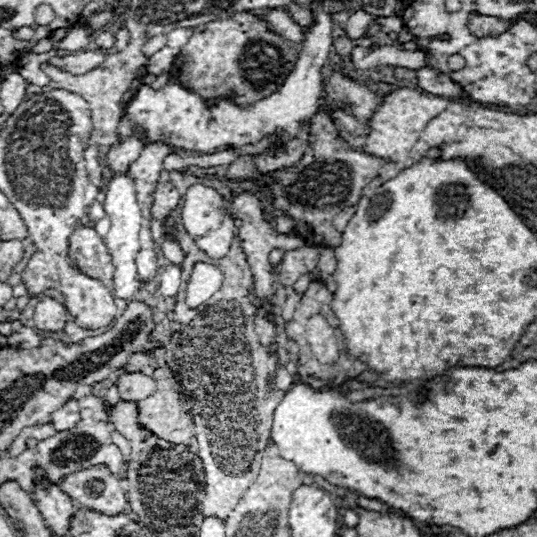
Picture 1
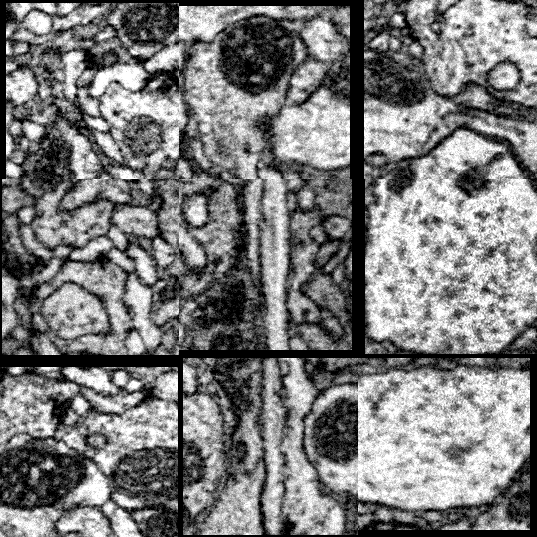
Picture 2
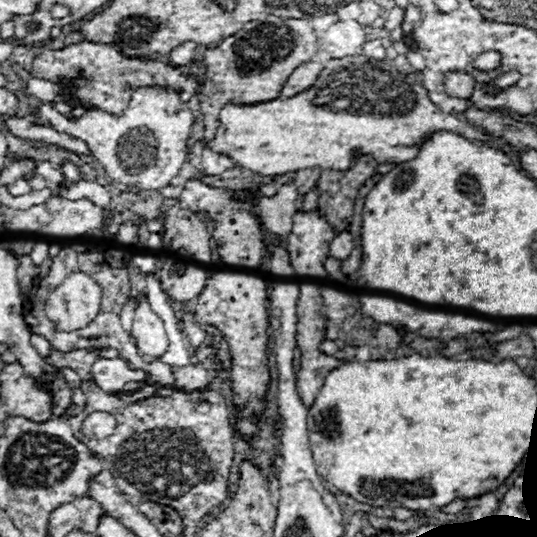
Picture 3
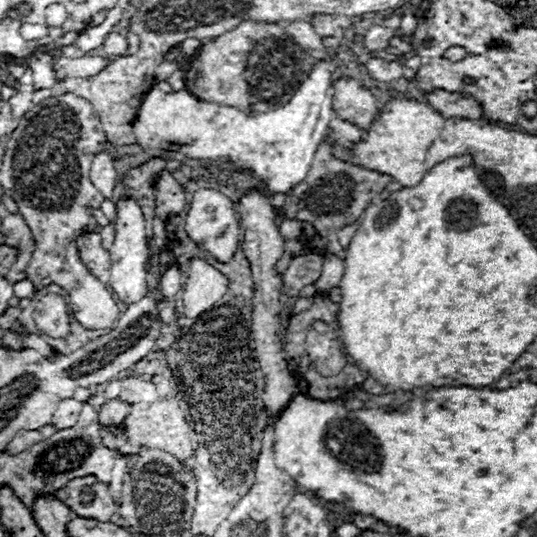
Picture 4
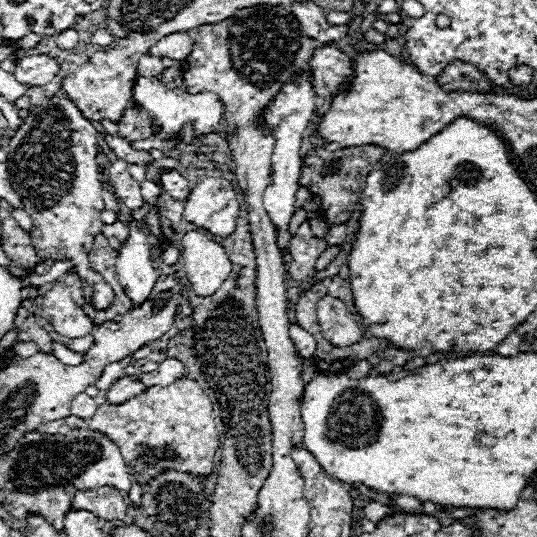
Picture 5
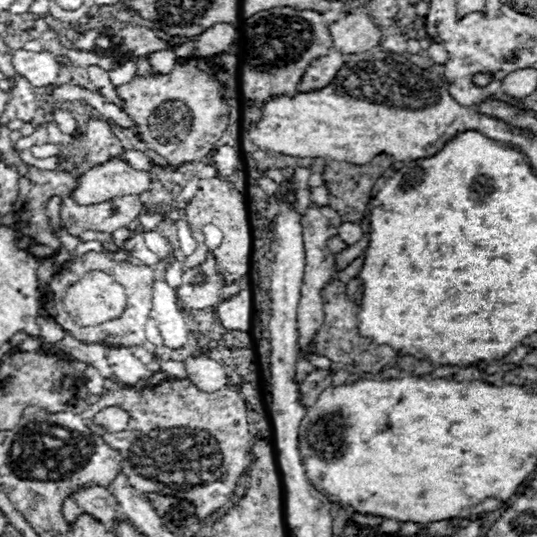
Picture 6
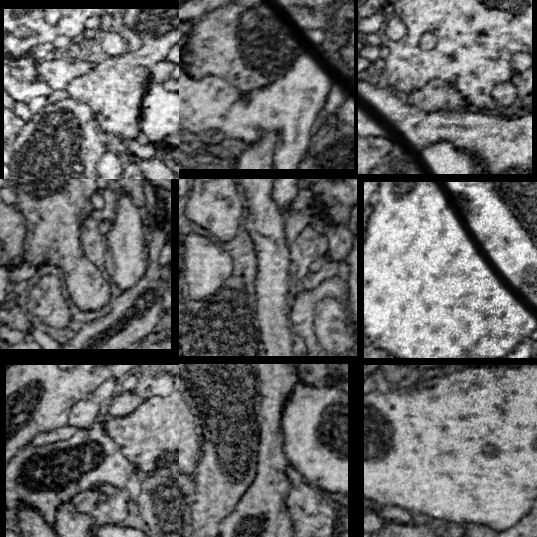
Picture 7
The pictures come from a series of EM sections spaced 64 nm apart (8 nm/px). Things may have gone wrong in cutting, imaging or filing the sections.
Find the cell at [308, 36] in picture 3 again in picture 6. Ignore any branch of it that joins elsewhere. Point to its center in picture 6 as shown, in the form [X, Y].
[266, 57]

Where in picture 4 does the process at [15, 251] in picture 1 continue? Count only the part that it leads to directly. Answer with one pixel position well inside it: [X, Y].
[5, 256]

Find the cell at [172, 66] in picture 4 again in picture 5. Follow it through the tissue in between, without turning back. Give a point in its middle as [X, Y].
[149, 66]

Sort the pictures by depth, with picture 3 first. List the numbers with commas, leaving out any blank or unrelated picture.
3, 6, 2, 5, 7, 4, 1

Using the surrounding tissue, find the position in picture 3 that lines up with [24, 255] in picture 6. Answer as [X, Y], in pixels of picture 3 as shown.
[3, 256]

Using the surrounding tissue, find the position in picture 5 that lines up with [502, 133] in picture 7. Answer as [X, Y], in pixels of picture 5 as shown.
[519, 113]

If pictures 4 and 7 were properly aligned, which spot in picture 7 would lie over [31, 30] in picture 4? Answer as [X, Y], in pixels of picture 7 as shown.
[27, 34]

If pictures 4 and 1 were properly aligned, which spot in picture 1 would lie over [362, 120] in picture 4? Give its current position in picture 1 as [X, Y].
[353, 107]

